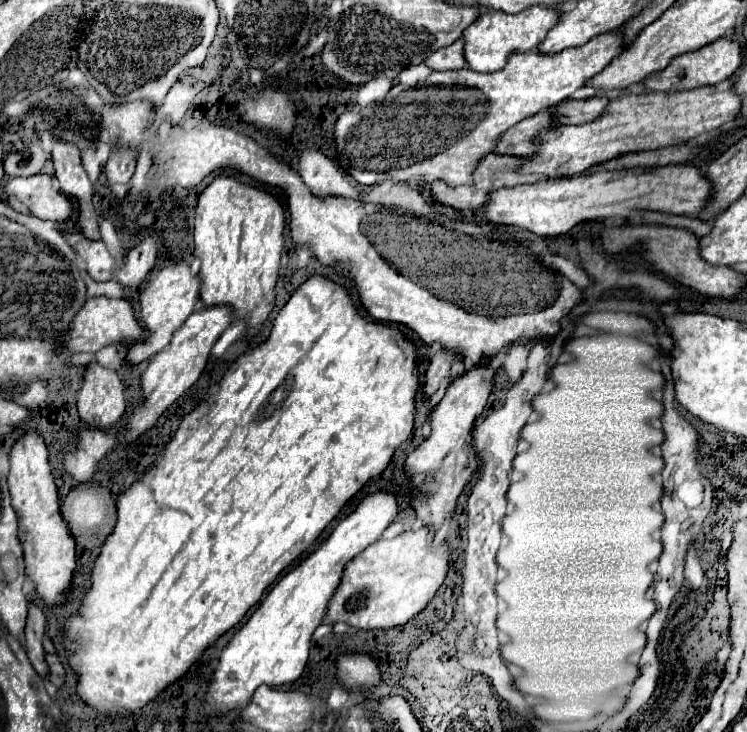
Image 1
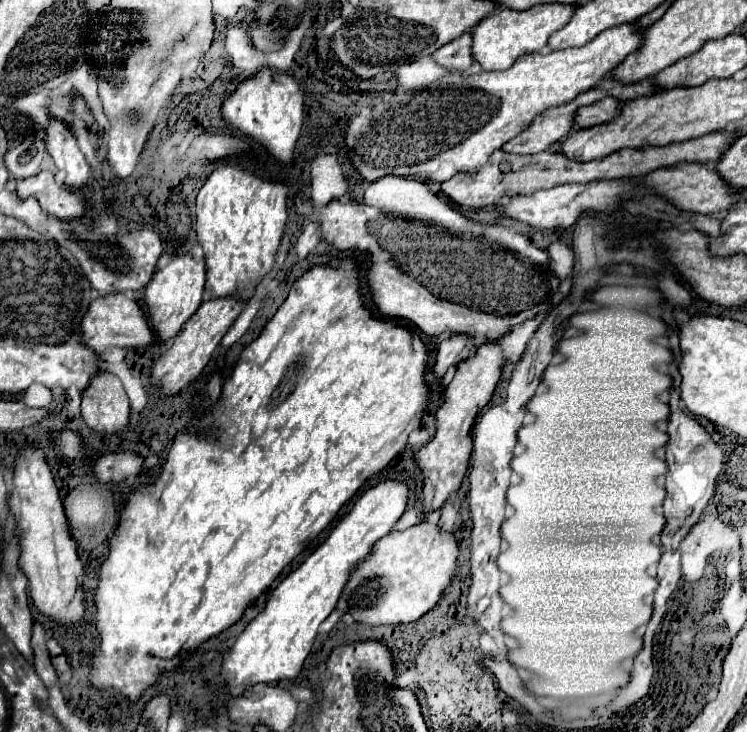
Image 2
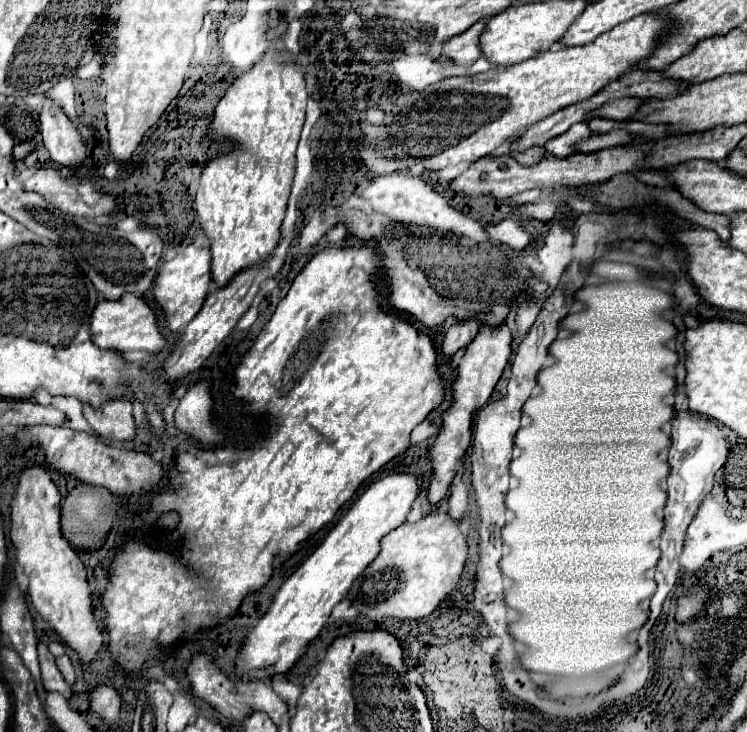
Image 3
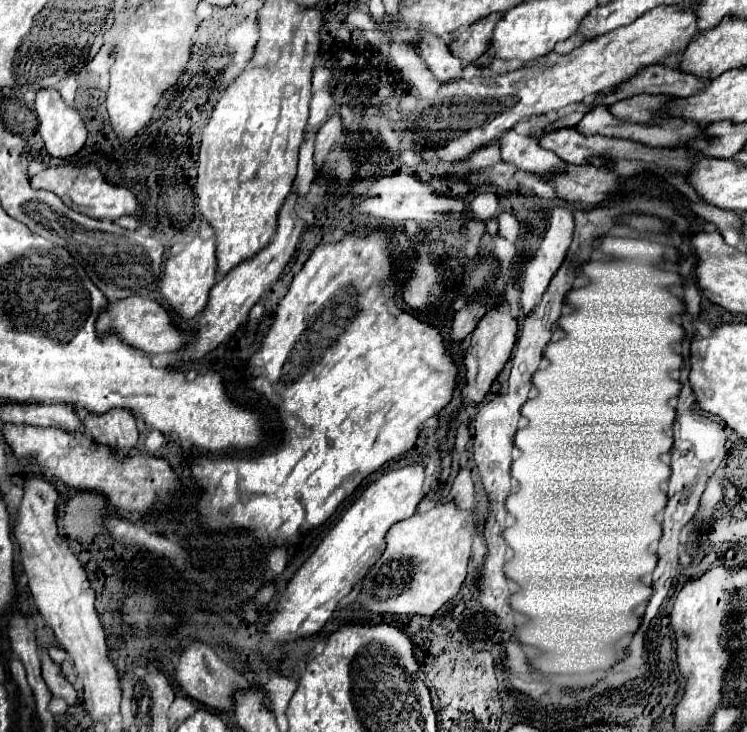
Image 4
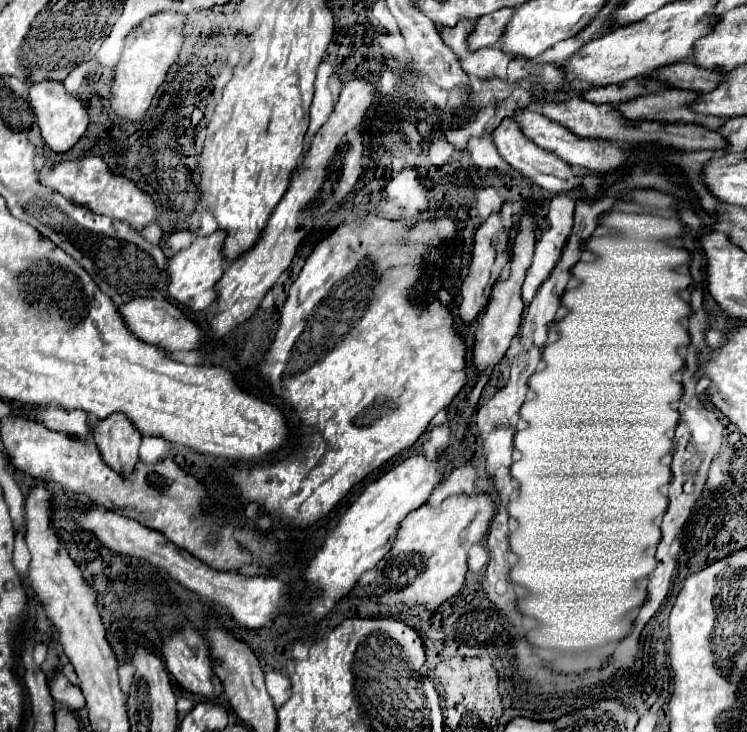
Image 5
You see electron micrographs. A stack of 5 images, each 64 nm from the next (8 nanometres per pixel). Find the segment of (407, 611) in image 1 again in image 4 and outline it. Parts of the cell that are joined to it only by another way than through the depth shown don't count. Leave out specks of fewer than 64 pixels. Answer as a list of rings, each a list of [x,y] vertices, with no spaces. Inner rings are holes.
[[[446,500],[420,516],[394,524],[388,530],[384,554],[364,576],[364,580],[374,582],[374,596],[370,600],[360,600],[362,608],[372,614],[432,616],[444,602],[458,594],[466,578],[472,536],[472,510],[460,510],[452,500]]]

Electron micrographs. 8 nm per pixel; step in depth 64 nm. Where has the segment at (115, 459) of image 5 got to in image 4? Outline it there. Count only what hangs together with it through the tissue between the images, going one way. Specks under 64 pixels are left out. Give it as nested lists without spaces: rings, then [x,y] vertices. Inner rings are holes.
[[[112,408],[106,414],[88,414],[86,432],[98,442],[112,448],[132,448],[138,442],[136,418],[126,408]]]

